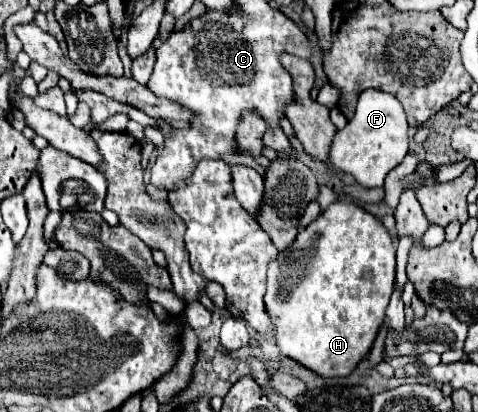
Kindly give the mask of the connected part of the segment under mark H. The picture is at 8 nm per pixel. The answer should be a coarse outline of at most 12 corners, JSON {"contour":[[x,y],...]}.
{"contour":[[332,202],[268,270],[280,352],[324,378],[368,354],[386,226]]}

